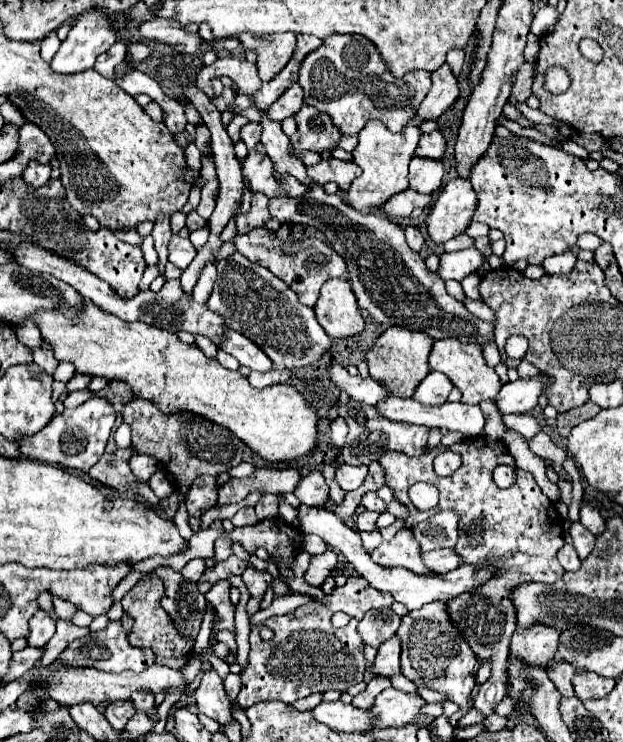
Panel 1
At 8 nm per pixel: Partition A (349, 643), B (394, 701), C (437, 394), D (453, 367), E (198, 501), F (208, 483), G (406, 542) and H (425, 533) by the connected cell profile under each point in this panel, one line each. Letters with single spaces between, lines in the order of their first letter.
A
B
C
D
E F
G
H

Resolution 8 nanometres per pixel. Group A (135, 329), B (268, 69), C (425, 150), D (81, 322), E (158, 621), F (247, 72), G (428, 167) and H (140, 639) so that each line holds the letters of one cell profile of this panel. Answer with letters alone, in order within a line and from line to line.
A D
B
C
E H
F
G

